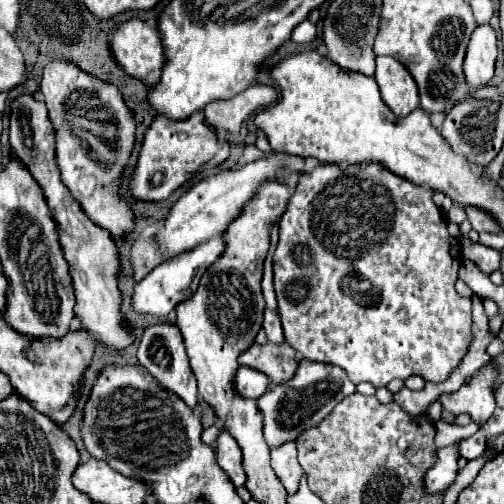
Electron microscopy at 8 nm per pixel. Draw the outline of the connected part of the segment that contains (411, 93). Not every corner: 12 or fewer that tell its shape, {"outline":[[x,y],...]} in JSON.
{"outline":[[392,56],[376,58],[374,78],[396,116],[420,106],[416,82]]}

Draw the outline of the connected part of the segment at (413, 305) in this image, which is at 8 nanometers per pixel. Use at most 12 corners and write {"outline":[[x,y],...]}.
{"outline":[[380,164],[300,176],[272,258],[298,356],[376,388],[472,342],[462,246]]}

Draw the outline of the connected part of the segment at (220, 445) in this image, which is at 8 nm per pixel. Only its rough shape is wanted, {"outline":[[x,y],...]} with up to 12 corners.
{"outline":[[226,428],[216,440],[218,466],[244,486],[242,452]]}

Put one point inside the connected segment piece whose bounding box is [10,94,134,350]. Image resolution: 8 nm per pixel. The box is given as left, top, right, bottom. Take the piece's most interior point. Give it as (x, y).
(93, 258)

